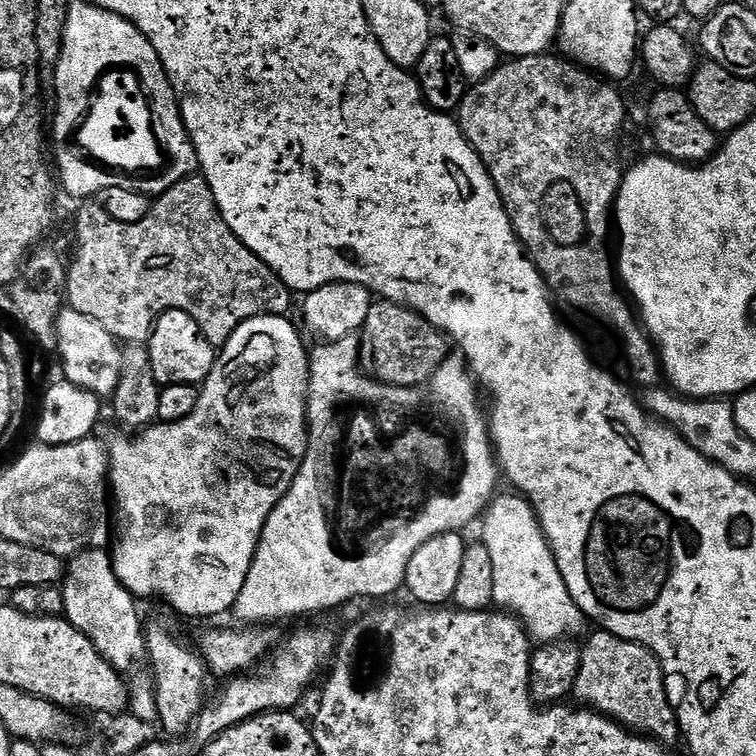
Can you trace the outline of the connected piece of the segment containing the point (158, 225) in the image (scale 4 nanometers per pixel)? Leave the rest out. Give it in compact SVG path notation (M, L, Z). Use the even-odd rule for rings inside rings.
M193 174L170 186L155 197L150 214L142 222L127 224L110 218L99 202L84 204L76 212L76 249L67 265L67 307L78 310L98 322L118 342L147 345L152 337L152 325L164 312L182 310L198 322L202 334L212 347L219 350L231 338L234 330L250 318L259 316L288 316L291 313L293 293L226 226L214 202L214 194L203 175Z

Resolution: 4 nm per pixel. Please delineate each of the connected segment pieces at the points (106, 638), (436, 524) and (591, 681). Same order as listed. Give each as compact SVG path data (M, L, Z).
M89 548L88 551L80 553L67 565L66 575L62 581L62 591L64 593L64 616L76 629L110 662L116 667L116 671L121 674L128 674L128 671L135 666L139 660L143 661L146 656L146 628L140 624L140 612L136 609L137 597L130 593L118 582L118 574L114 574L111 555L102 548Z
M452 354L440 365L440 375L438 377L438 387L436 387L437 397L443 404L447 404L451 411L459 411L466 418L465 433L468 443L468 477L465 479L464 489L460 496L453 497L452 500L440 499L435 504L429 505L428 516L422 518L422 522L416 528L426 528L426 536L431 536L431 532L438 532L439 536L454 534L454 526L462 526L462 522L467 522L470 516L479 521L479 539L484 544L486 550L490 552L491 561L494 566L494 594L492 603L497 609L507 610L515 616L524 626L525 632L537 645L555 644L558 640L568 640L576 638L576 635L583 630L586 625L584 611L570 598L570 590L566 590L566 582L558 570L558 562L554 558L551 546L544 538L544 533L540 530L540 525L523 495L511 494L512 496L496 496L492 500L492 495L496 492L496 479L501 479L502 473L496 463L490 433L488 431L488 421L485 413L480 413L481 401L475 401L473 395L478 391L474 383L474 377L466 367L465 361L459 355Z
M603 630L583 641L578 678L572 687L577 705L608 716L633 734L651 738L657 744L671 746L681 739L677 709L668 701L668 688L664 685L666 673L658 658L640 644L618 638Z

